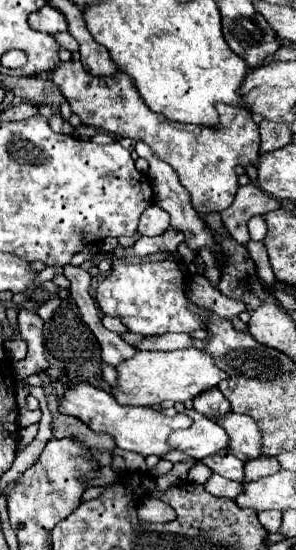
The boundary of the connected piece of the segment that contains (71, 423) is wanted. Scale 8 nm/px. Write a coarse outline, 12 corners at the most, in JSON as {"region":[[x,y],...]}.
{"region":[[47,394],[53,438],[75,438],[91,450],[115,450],[111,436],[97,436],[81,420],[57,412]]}

